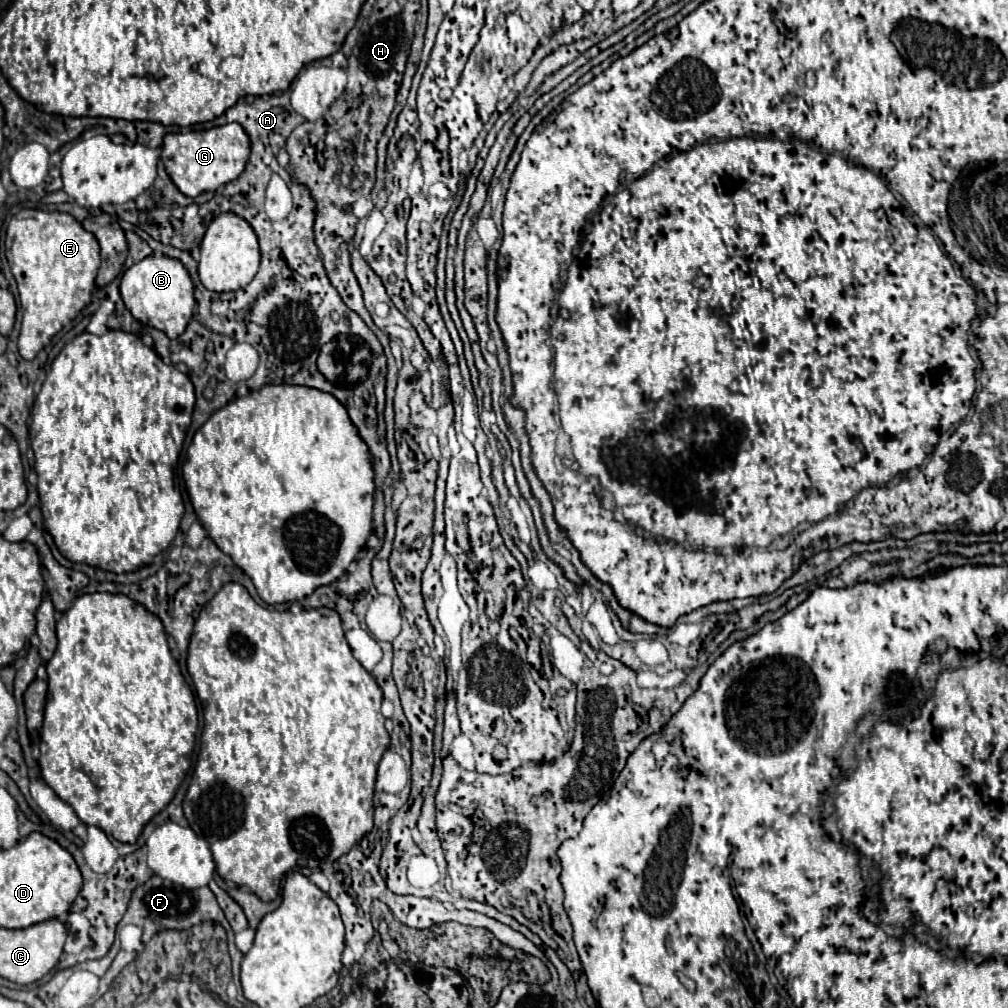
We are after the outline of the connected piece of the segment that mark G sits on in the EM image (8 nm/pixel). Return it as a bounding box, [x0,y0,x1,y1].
[161,124,249,196]

